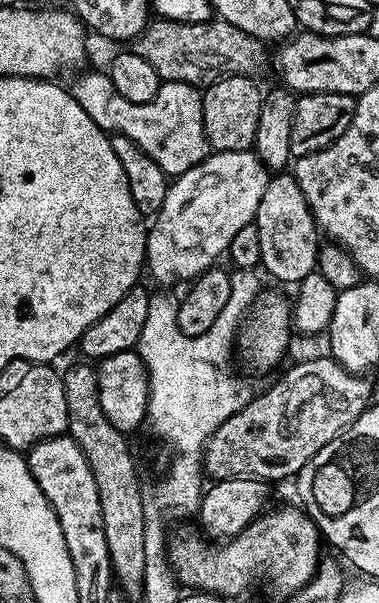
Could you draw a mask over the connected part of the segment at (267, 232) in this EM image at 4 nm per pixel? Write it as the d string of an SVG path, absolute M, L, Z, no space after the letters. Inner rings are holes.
M288 172L273 175L260 198L253 224L260 237L260 264L276 280L297 284L317 269L318 227L304 200L303 191Z

